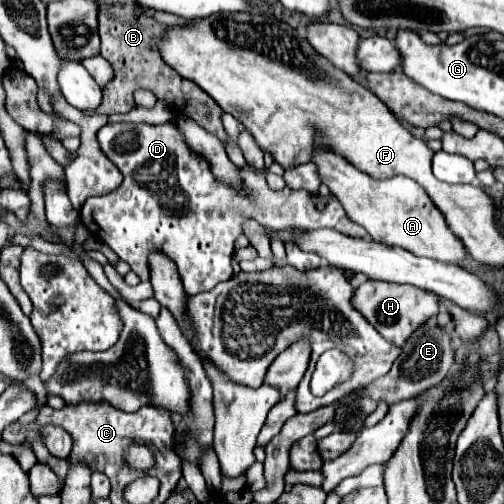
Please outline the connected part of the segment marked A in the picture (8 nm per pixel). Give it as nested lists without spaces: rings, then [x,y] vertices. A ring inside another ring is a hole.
[[[320,150],[312,158],[312,162],[318,164],[322,182],[340,200],[348,218],[360,224],[362,228],[366,228],[372,240],[396,244],[416,256],[426,256],[448,264],[460,264],[462,260],[468,258],[466,246],[458,240],[458,236],[450,232],[440,210],[434,206],[434,202],[426,196],[426,192],[414,180],[406,176],[374,180],[368,174],[354,168],[342,156],[336,156],[334,152],[328,152],[328,150]]]

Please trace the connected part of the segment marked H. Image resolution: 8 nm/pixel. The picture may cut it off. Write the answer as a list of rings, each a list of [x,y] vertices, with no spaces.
[[[366,280],[362,286],[358,286],[352,304],[388,342],[396,346],[402,346],[414,330],[418,330],[430,316],[438,314],[436,294],[414,288],[410,284],[390,284],[382,280]]]

